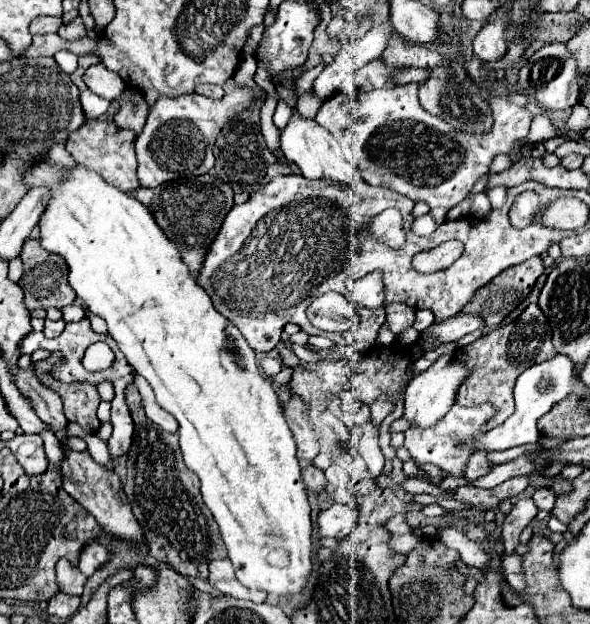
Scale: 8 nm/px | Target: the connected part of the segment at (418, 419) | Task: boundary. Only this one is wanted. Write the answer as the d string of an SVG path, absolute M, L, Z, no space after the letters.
M442 355L428 371L414 377L406 387L406 403L402 419L406 419L414 427L434 427L434 423L438 423L438 419L442 419L446 411L450 411L450 407L454 405L458 385L464 381L468 373L470 371L466 367L452 361L452 355Z

